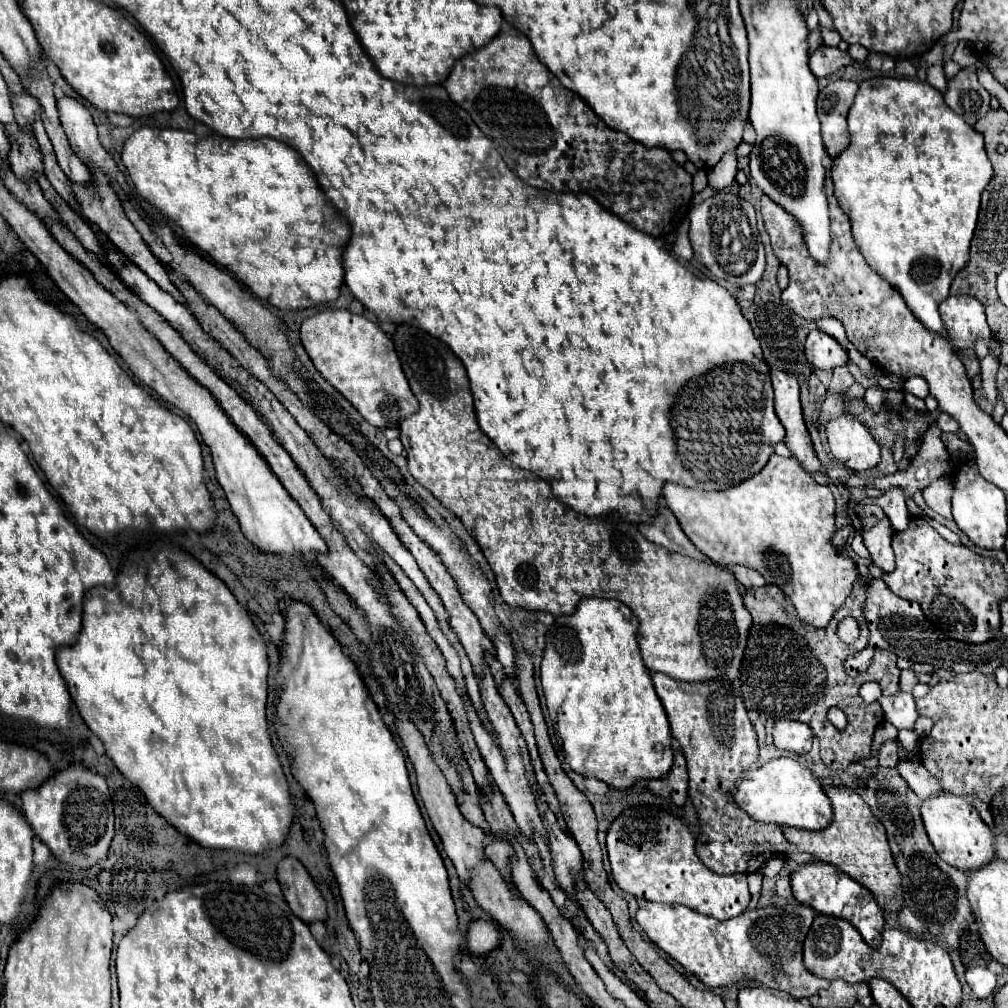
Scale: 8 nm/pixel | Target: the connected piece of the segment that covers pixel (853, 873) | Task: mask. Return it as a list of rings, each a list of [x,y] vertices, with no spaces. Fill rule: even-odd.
[[[825,785],[823,787],[831,805],[833,805],[833,821],[827,829],[821,831],[801,831],[795,827],[781,827],[785,839],[795,845],[799,851],[811,853],[815,859],[835,865],[837,869],[845,871],[849,877],[857,879],[863,887],[867,887],[881,909],[889,913],[897,913],[903,905],[903,889],[901,889],[901,875],[893,863],[891,849],[887,845],[887,833],[877,817],[873,817],[867,803],[863,803],[861,795],[853,789],[841,785]]]

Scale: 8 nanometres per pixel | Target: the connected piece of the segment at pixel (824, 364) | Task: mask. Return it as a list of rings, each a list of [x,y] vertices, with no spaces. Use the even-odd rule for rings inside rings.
[[[815,329],[805,339],[805,357],[815,369],[835,369],[847,365],[847,351],[827,333]]]

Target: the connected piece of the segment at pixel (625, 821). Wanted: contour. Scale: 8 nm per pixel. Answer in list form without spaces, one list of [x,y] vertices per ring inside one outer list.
[[[655,805],[625,809],[607,831],[607,853],[613,881],[625,893],[659,903],[681,903],[715,919],[731,919],[743,913],[751,901],[747,875],[717,875],[695,853],[695,837],[681,817]]]

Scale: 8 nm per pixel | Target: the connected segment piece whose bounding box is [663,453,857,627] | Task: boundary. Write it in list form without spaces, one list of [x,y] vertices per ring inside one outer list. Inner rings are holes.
[[[771,455],[767,465],[729,489],[705,491],[677,483],[663,485],[663,499],[677,517],[689,541],[711,561],[719,565],[745,565],[759,571],[767,583],[781,587],[793,601],[799,617],[815,627],[825,627],[857,579],[857,567],[851,559],[843,559],[831,545],[835,533],[835,499],[827,485],[817,485],[797,459]]]

